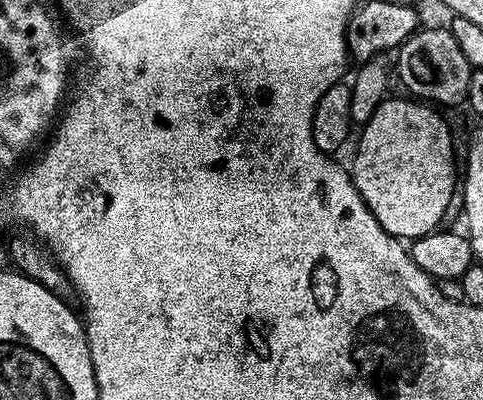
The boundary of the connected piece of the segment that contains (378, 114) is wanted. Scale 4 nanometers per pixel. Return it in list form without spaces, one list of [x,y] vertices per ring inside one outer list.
[[[384,98],[380,105],[374,110],[373,116],[370,117],[368,123],[363,125],[360,136],[360,145],[356,148],[356,161],[350,167],[350,175],[356,189],[360,192],[364,204],[374,214],[374,218],[378,218],[378,222],[386,229],[392,236],[403,238],[405,241],[411,242],[417,236],[427,236],[428,233],[437,231],[441,227],[444,215],[446,214],[446,206],[450,203],[450,196],[453,191],[458,188],[458,164],[452,161],[452,136],[448,133],[448,124],[439,116],[435,107],[429,106],[427,103],[421,102],[416,98],[407,98],[408,100],[390,100]]]

